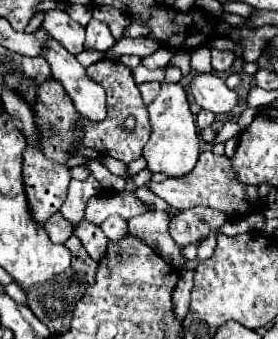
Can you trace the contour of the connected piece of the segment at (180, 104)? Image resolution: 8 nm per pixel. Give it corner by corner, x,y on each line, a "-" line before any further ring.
161,83
161,91
155,101
149,105
151,109
151,137
143,149
143,157
147,159
147,169
153,173
167,173
169,177
183,177
183,173
195,167
199,157
199,135
193,113
189,111
187,93
181,83

